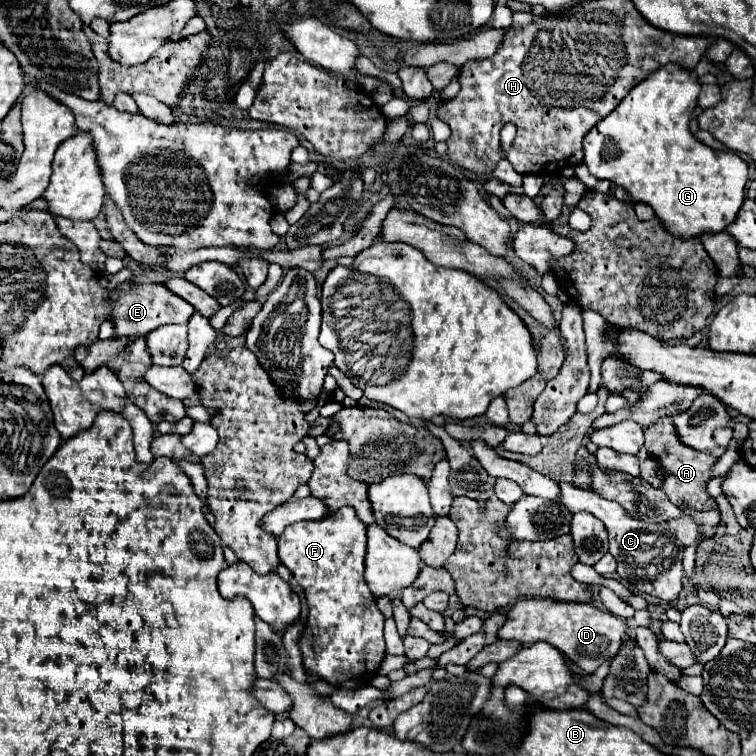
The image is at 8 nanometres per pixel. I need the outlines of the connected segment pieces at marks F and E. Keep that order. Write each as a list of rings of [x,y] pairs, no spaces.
[[[343,506],[327,518],[287,526],[277,542],[281,564],[301,580],[309,604],[309,620],[299,644],[305,668],[339,688],[355,690],[371,682],[385,658],[385,618],[363,580],[367,526],[351,506]]]
[[[133,284],[125,292],[111,290],[109,292],[109,302],[111,302],[109,320],[115,326],[113,338],[123,338],[123,336],[125,338],[139,338],[139,336],[147,336],[157,326],[187,324],[191,314],[195,312],[189,302],[185,302],[183,298],[169,292],[163,284]]]

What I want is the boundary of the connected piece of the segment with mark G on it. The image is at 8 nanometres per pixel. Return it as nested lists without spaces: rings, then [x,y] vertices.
[[[667,64],[667,66],[661,66],[659,70],[655,70],[653,74],[649,74],[645,80],[641,80],[621,102],[619,106],[607,114],[601,122],[597,122],[597,126],[593,126],[589,130],[589,134],[585,134],[585,144],[583,144],[583,152],[585,152],[585,158],[583,158],[583,164],[589,168],[589,172],[599,178],[599,180],[609,180],[613,182],[615,186],[621,186],[625,188],[625,192],[629,194],[631,202],[643,202],[647,206],[653,208],[655,216],[661,220],[661,224],[675,236],[675,238],[695,238],[695,236],[701,236],[701,234],[717,234],[717,232],[723,232],[735,218],[737,218],[737,212],[745,200],[745,184],[747,184],[747,164],[741,160],[741,157],[730,150],[714,150],[701,144],[699,140],[693,138],[693,134],[689,132],[689,120],[691,120],[691,112],[693,108],[697,106],[697,96],[701,92],[701,84],[691,78],[685,70],[681,70],[679,66],[675,64]]]

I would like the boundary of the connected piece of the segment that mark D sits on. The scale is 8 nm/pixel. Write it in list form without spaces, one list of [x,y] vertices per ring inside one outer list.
[[[527,598],[527,600],[517,600],[505,616],[507,620],[501,626],[497,638],[515,640],[521,644],[547,642],[557,650],[561,650],[575,666],[579,666],[587,674],[593,674],[603,662],[609,662],[619,652],[627,630],[627,622],[623,618],[611,616],[583,602]]]

